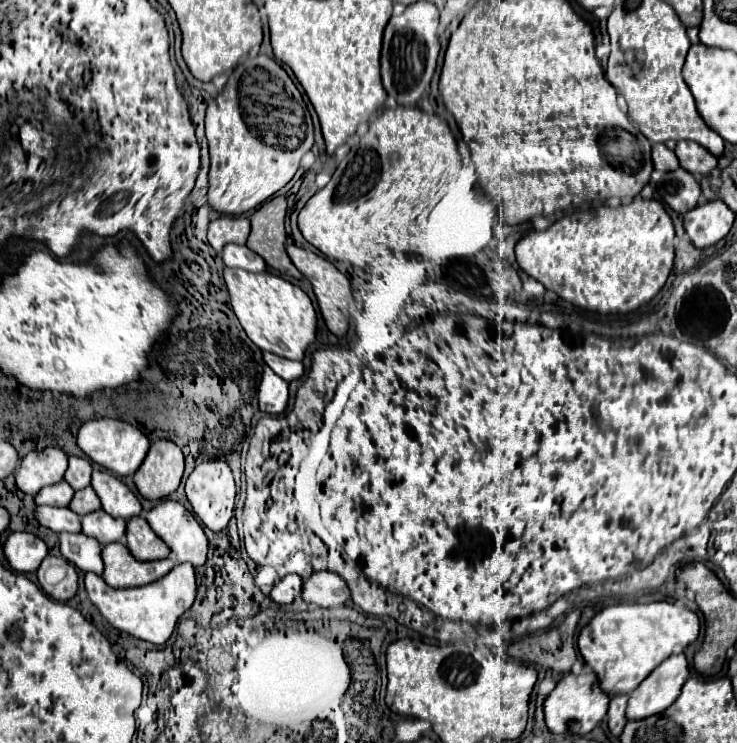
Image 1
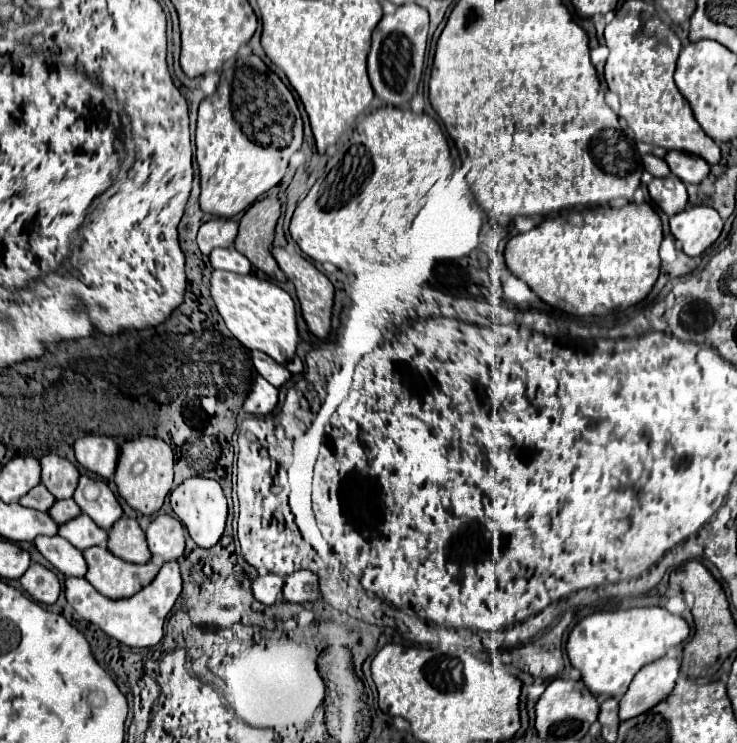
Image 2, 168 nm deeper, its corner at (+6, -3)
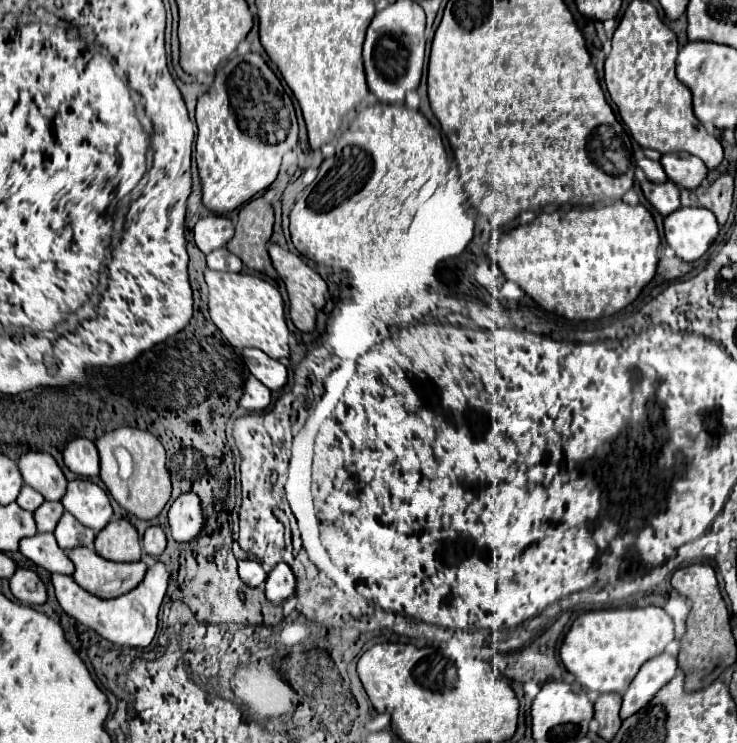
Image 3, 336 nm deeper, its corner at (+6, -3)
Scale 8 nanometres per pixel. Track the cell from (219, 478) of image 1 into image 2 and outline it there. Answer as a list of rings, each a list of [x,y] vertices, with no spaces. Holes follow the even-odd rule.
[[[192,476],[184,480],[176,490],[172,490],[170,502],[178,520],[184,524],[184,528],[188,530],[188,534],[194,538],[198,546],[210,548],[220,540],[226,526],[228,506],[226,506],[226,496],[222,492],[222,486],[216,480],[204,476]]]

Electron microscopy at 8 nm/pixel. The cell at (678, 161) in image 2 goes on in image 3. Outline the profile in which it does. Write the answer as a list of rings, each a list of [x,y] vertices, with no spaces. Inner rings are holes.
[[[666,154],[660,160],[668,180],[676,182],[682,188],[696,188],[706,178],[708,170],[700,158],[692,154]]]

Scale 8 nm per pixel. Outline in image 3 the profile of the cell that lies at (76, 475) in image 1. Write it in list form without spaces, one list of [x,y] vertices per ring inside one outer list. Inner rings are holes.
[[[26,452],[18,460],[18,470],[22,482],[40,492],[46,500],[56,502],[66,492],[66,478],[62,468],[50,454],[44,452]]]

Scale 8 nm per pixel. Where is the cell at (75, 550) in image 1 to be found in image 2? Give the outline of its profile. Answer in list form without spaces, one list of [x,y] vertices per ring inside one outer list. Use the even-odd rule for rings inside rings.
[[[38,536],[34,540],[40,554],[62,574],[66,576],[84,576],[88,570],[88,564],[82,556],[82,552],[74,546],[70,546],[68,540],[62,536]]]

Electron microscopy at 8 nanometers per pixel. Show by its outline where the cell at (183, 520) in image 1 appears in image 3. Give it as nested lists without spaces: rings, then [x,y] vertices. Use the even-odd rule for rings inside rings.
[[[150,526],[146,532],[144,532],[144,538],[142,538],[142,544],[144,544],[144,550],[152,556],[158,556],[164,552],[166,548],[166,534],[160,526]]]

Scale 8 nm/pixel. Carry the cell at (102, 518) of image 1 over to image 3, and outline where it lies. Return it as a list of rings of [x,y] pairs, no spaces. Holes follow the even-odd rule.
[[[64,512],[56,530],[54,530],[54,536],[56,536],[56,542],[62,550],[72,550],[76,546],[94,548],[96,532],[86,530],[86,526],[82,526],[70,512]]]

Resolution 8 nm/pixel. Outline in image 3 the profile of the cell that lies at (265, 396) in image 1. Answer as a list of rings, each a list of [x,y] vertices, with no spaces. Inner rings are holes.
[[[248,376],[244,394],[240,398],[240,406],[250,412],[260,412],[260,410],[268,408],[268,404],[270,404],[270,390],[254,376]]]

